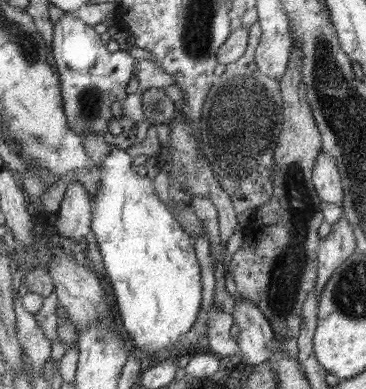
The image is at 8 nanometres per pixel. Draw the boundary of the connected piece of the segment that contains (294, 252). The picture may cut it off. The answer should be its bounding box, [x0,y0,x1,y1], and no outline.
[229,46,325,340]

